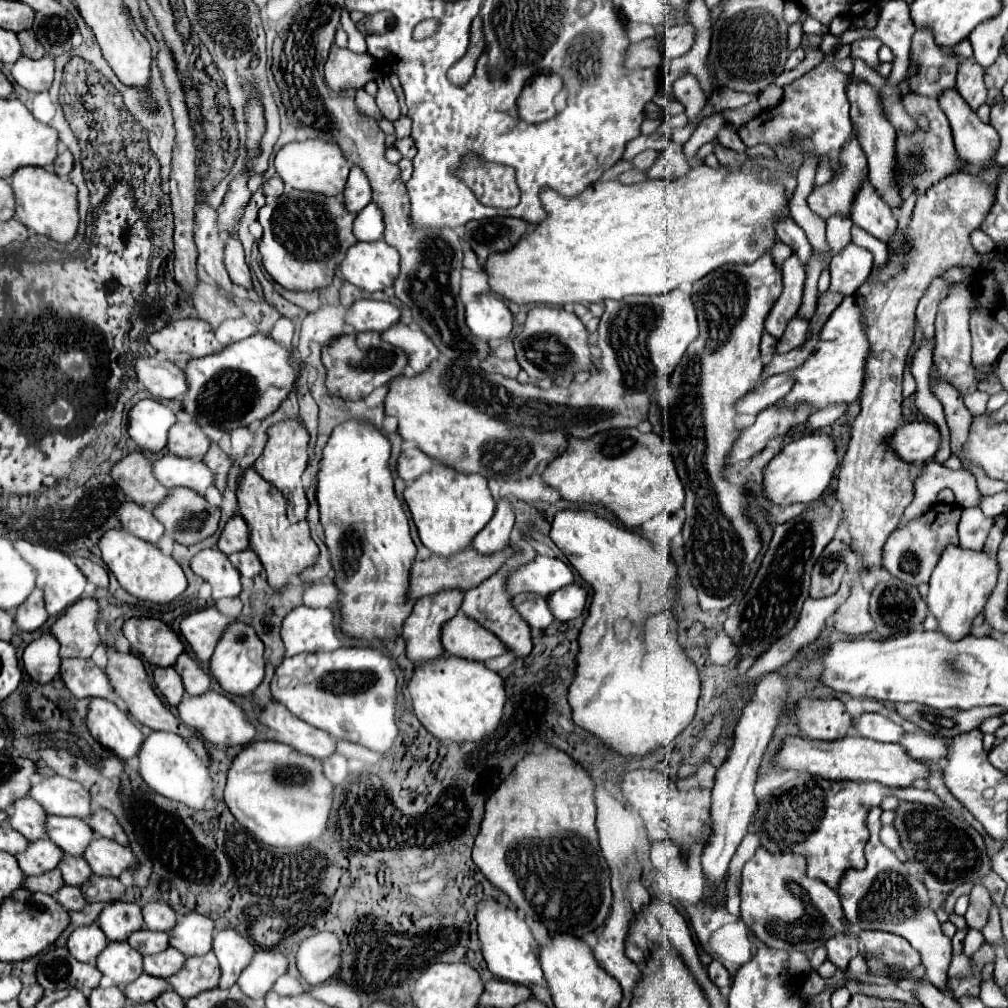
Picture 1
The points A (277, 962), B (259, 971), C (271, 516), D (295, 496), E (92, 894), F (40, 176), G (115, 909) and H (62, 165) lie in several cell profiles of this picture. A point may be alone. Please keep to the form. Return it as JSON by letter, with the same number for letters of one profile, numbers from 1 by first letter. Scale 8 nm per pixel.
{"A":1,"B":1,"C":2,"D":3,"E":4,"F":5,"G":6,"H":7}

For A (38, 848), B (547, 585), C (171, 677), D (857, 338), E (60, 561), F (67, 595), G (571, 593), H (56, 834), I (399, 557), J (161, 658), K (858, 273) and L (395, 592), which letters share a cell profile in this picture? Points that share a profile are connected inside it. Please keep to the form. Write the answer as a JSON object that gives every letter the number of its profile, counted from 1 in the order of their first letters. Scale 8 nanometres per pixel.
{"A":1,"B":2,"C":3,"D":4,"E":5,"F":5,"G":6,"H":7,"I":8,"J":9,"K":10,"L":8}

